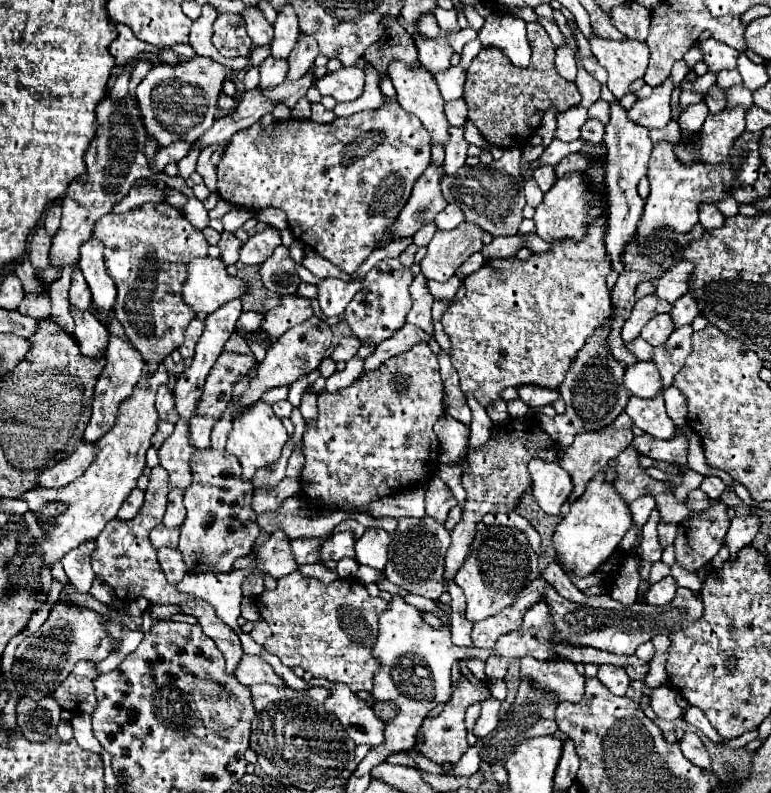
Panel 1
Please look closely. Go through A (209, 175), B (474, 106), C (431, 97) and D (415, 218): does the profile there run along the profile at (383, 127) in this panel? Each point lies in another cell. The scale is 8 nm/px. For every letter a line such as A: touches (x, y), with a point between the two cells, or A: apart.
A: touches (216, 179)
B: apart
C: touches (417, 117)
D: touches (407, 199)

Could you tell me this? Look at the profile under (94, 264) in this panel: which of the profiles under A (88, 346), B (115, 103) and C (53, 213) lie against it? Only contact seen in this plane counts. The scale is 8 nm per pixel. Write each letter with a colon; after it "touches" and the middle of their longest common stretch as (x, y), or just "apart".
A: touches (98, 320)
B: touches (80, 247)
C: apart

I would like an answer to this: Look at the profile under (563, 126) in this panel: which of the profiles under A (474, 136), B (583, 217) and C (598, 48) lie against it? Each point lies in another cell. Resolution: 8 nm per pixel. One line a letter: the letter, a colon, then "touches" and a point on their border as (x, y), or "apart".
A: apart
B: apart
C: apart

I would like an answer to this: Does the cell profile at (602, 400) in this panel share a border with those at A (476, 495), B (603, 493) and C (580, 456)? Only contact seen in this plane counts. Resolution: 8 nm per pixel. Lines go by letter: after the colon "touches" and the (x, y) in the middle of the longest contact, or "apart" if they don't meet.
A: touches (546, 432)
B: apart
C: touches (593, 431)

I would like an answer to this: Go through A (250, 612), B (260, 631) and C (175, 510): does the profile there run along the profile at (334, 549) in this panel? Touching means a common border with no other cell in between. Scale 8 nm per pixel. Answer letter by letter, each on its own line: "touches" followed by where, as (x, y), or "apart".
A: apart
B: apart
C: apart

